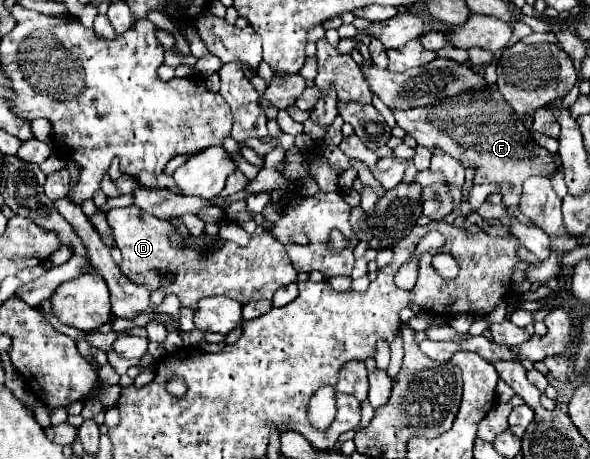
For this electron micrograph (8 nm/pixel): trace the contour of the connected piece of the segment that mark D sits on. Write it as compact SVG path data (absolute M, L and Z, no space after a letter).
M136 206L108 210L106 220L112 230L116 246L122 250L120 272L126 278L132 278L132 282L140 282L140 286L148 288L150 292L162 290L164 296L176 294L180 304L186 308L192 308L192 310L196 310L200 298L208 298L208 296L228 296L232 300L238 300L240 304L246 304L250 300L260 300L260 298L270 300L278 288L296 282L296 276L298 276L298 272L290 264L290 258L288 258L284 246L272 236L270 230L264 230L262 234L252 234L248 246L238 246L234 242L222 242L222 246L202 250L202 248L188 248L186 244L172 246L172 242L170 242L170 226L172 224L168 220L160 220L150 214L144 214Z

